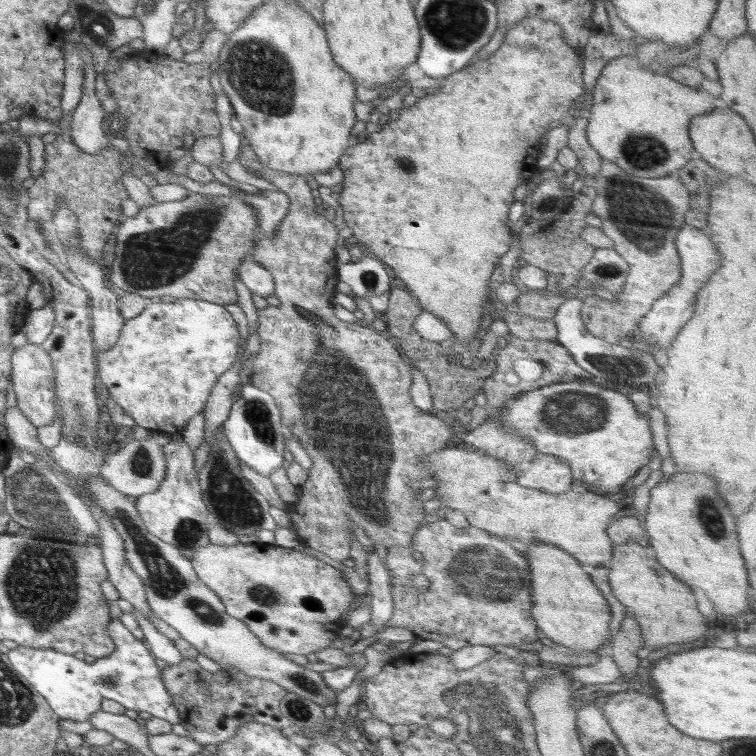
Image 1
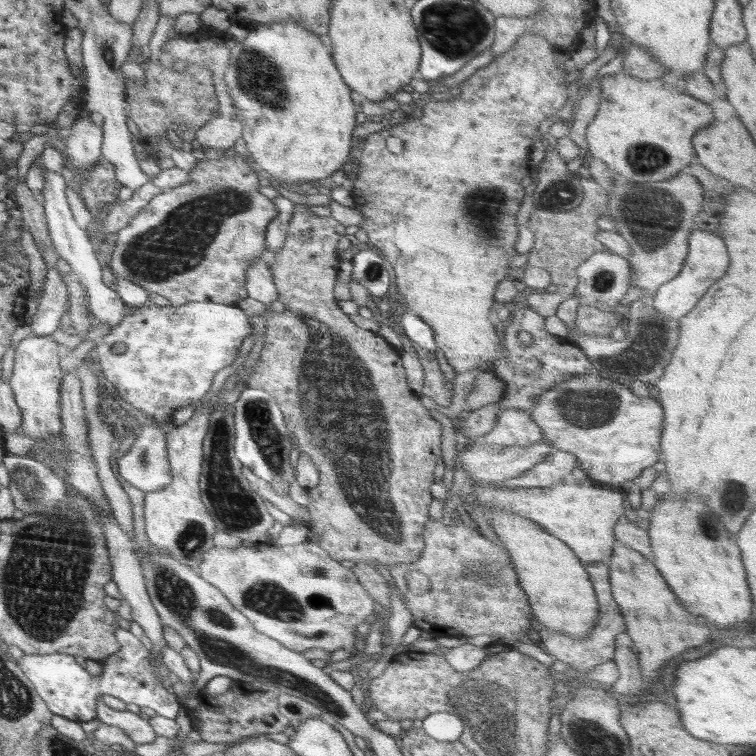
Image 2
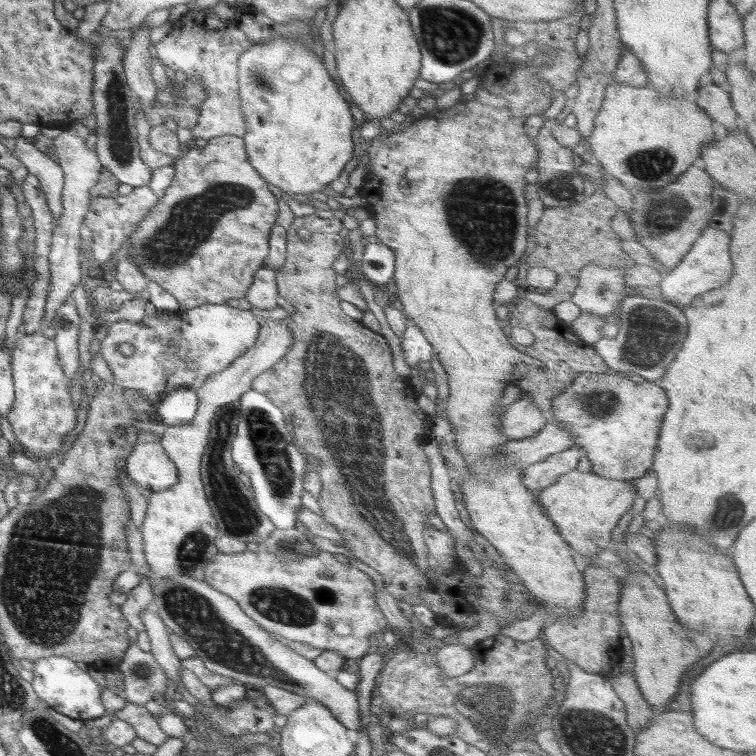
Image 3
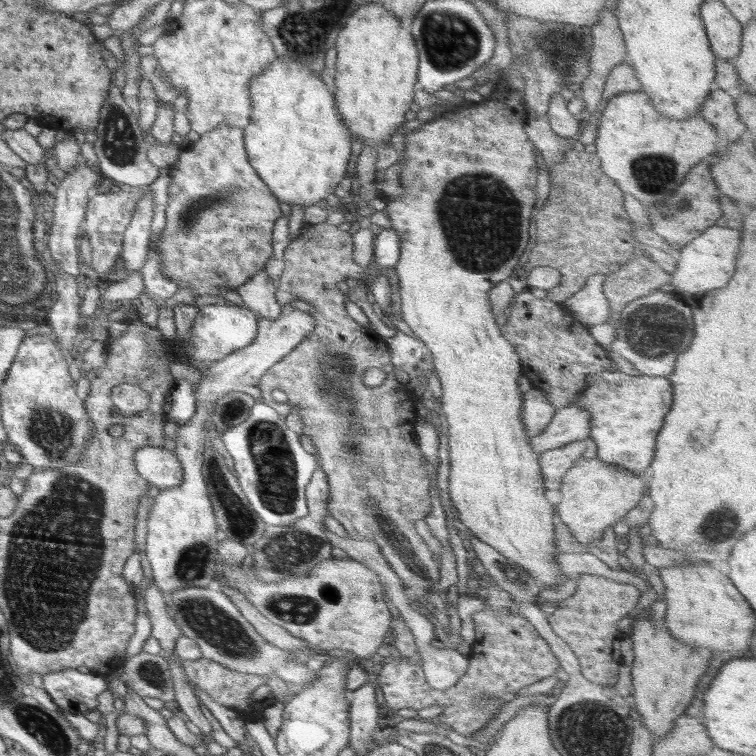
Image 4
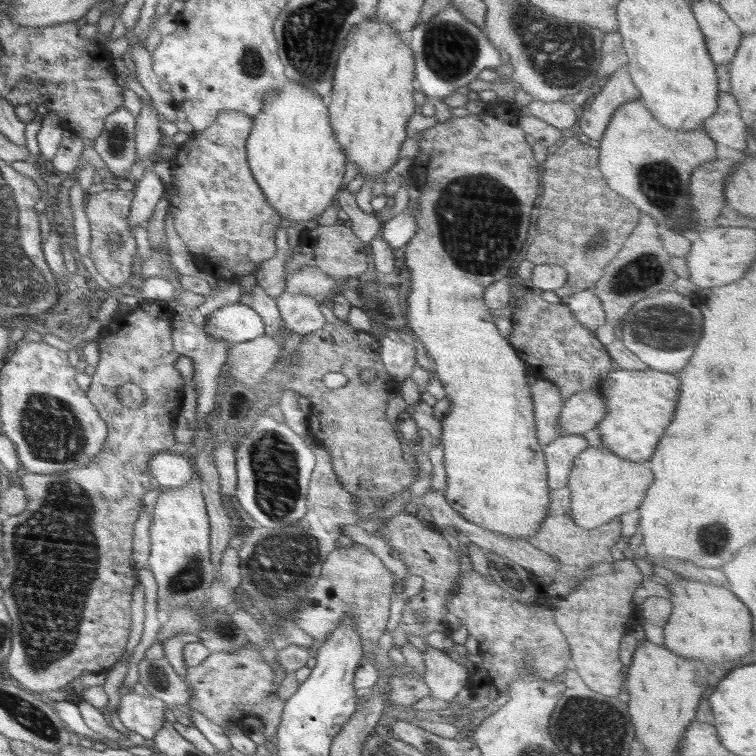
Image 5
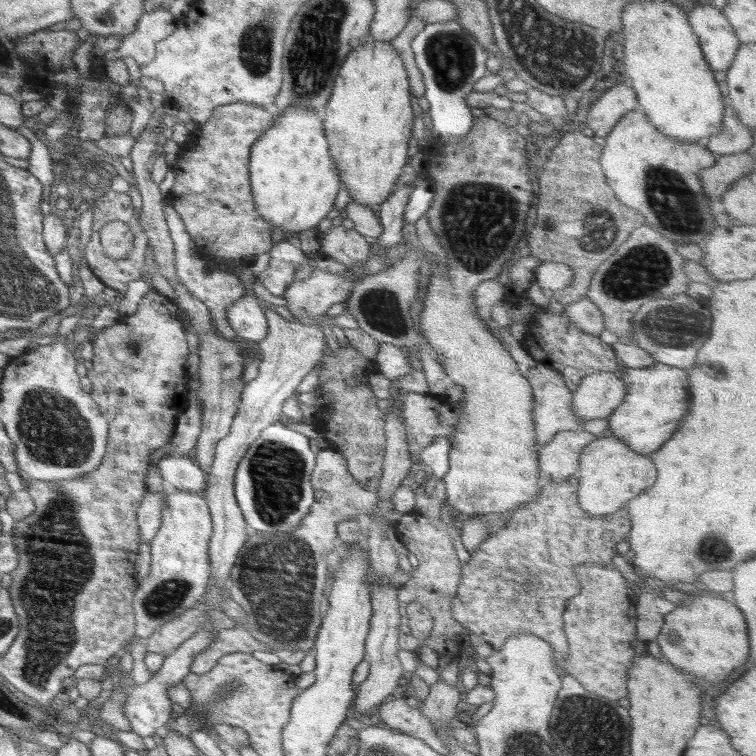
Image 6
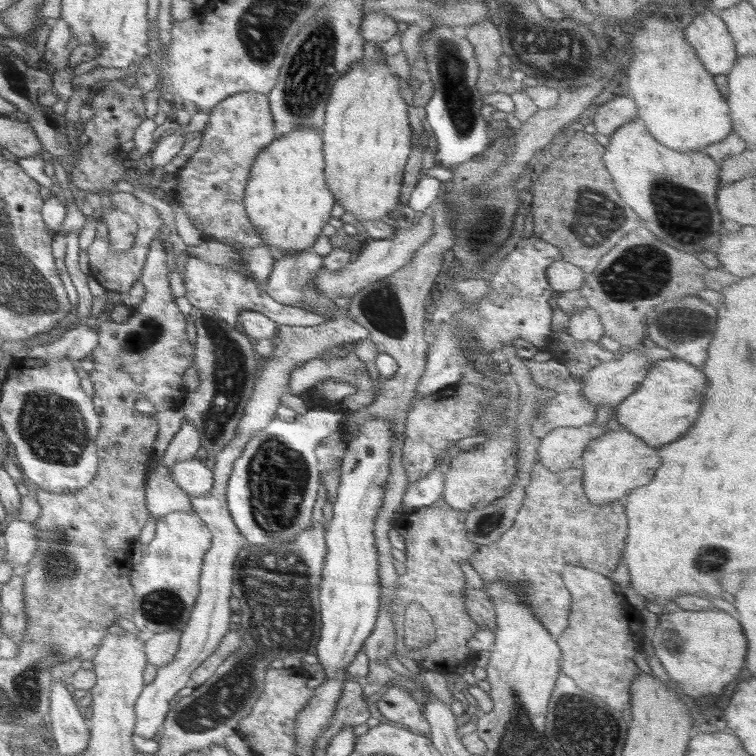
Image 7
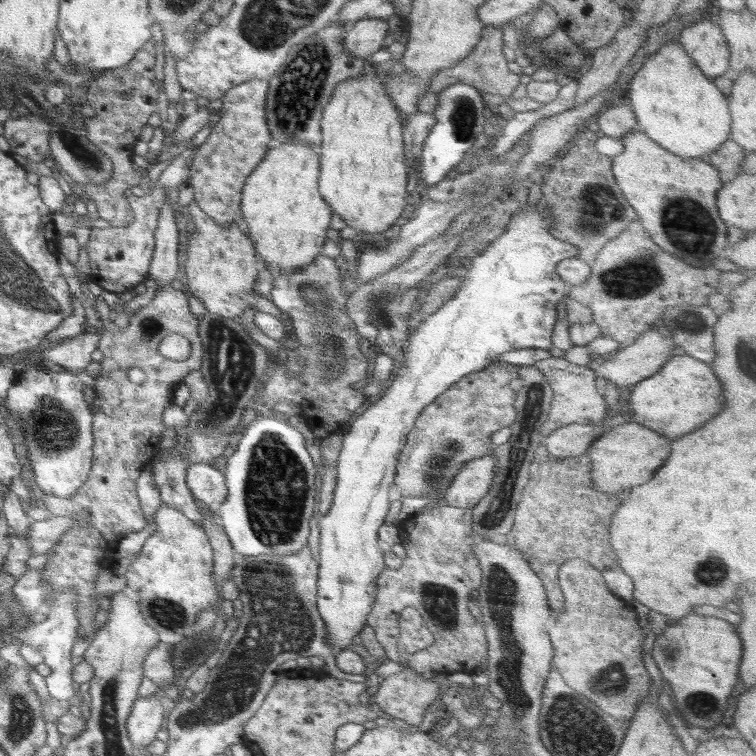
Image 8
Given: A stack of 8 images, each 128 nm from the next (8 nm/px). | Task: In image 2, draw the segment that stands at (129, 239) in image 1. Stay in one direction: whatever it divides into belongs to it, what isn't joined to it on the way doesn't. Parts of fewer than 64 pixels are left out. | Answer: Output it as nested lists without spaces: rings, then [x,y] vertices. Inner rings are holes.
[[[233,147],[228,148],[222,160],[200,160],[191,168],[191,172],[187,172],[188,181],[183,186],[176,186],[175,188],[162,191],[158,194],[148,205],[136,216],[132,217],[128,226],[116,232],[116,240],[114,244],[114,252],[112,252],[112,260],[110,260],[110,267],[116,278],[124,278],[130,280],[146,291],[156,292],[160,296],[167,298],[172,306],[182,306],[188,302],[204,302],[210,301],[215,303],[222,303],[232,305],[240,299],[247,297],[246,281],[247,269],[257,260],[260,255],[267,249],[265,241],[266,228],[268,224],[276,218],[277,207],[266,196],[259,192],[258,174],[254,172],[248,165],[248,162],[235,152]]]

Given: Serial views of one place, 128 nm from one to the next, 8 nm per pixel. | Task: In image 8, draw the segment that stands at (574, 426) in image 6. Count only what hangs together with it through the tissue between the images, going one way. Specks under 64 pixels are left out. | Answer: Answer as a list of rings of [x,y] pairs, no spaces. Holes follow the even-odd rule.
[[[550,357],[535,362],[534,367],[542,371],[554,392],[548,417],[540,430],[541,438],[545,438],[558,428],[574,423],[597,424],[607,416],[606,400],[598,384],[594,367],[582,366],[566,361],[563,357]]]

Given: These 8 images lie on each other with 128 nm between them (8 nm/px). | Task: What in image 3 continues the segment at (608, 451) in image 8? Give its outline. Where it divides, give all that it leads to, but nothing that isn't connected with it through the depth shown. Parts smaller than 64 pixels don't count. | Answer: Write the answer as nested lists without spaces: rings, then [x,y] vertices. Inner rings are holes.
[[[574,470],[560,476],[550,488],[538,491],[538,500],[542,502],[542,506],[546,506],[546,515],[560,528],[558,531],[569,544],[573,554],[596,557],[610,544],[613,528],[619,518],[632,508],[640,489],[636,480],[614,480],[593,474],[592,471]]]

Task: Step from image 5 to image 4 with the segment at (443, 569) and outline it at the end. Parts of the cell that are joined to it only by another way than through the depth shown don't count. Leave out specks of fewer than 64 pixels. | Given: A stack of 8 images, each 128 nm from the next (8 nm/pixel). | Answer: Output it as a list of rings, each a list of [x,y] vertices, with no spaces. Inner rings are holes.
[[[327,222],[304,224],[298,238],[286,247],[283,262],[284,271],[277,282],[277,289],[291,292],[298,299],[315,307],[314,312],[311,312],[314,328],[292,352],[280,359],[260,378],[259,387],[263,401],[275,412],[290,412],[294,407],[300,407],[299,412],[336,412],[336,416],[340,414],[338,426],[344,430],[344,434],[340,436],[340,444],[336,446],[334,454],[340,454],[340,448],[344,448],[344,462],[338,466],[320,465],[328,479],[326,507],[330,515],[342,524],[350,538],[368,539],[380,547],[380,553],[386,557],[388,565],[402,579],[406,596],[419,601],[420,612],[431,619],[434,612],[425,597],[435,589],[440,580],[440,563],[434,559],[432,550],[414,528],[416,520],[424,519],[432,509],[428,494],[430,478],[416,442],[417,399],[411,396],[406,385],[396,381],[387,341],[374,330],[352,320],[345,311],[344,293],[338,289],[338,282],[344,282],[347,278],[361,281],[367,268],[358,266],[353,260],[352,235]],[[372,367],[380,368],[387,374],[381,386],[369,387],[363,382],[366,369]],[[274,390],[285,392],[288,401],[276,401],[272,397]]]

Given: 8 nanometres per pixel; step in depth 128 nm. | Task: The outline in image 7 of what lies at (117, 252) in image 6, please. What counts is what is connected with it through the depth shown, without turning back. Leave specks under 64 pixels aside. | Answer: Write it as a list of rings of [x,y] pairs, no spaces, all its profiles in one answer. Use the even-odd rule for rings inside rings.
[[[111,209],[100,218],[107,226],[110,249],[126,251],[134,244],[137,233],[136,221],[128,213]]]

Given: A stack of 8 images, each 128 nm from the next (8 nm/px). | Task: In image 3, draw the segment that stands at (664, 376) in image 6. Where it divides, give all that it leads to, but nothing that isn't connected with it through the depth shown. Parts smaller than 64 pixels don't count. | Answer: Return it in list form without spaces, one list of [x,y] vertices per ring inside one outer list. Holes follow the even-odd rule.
[[[607,372],[605,375],[596,373],[580,373],[568,386],[554,396],[550,418],[562,421],[562,425],[572,433],[574,446],[582,447],[592,463],[593,474],[614,480],[632,481],[632,478],[645,476],[654,464],[657,451],[658,434],[662,426],[664,414],[668,410],[668,398],[662,387],[655,381],[634,382],[626,375]]]

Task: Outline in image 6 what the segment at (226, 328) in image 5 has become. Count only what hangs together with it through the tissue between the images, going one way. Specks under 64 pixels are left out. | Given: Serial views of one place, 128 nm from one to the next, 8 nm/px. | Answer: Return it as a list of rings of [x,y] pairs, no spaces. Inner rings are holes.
[[[246,285],[246,296],[236,300],[226,310],[226,319],[234,334],[246,340],[259,341],[268,334],[267,318],[260,304],[256,302],[251,285]]]

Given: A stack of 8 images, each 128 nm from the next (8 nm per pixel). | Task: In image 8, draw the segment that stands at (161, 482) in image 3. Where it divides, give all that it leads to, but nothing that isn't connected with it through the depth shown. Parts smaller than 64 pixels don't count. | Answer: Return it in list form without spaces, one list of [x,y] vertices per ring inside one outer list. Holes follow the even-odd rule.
[[[198,463],[192,464],[186,472],[186,484],[196,499],[214,508],[224,502],[228,496],[228,487],[222,467]]]

